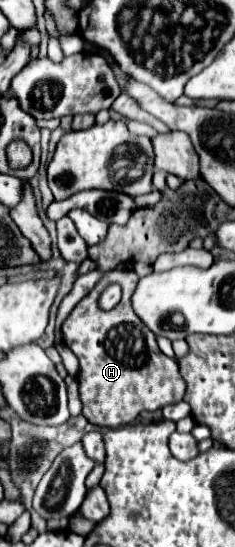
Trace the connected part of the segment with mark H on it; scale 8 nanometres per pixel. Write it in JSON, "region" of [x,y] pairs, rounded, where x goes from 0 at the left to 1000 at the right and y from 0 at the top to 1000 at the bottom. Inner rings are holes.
{"region":[[[562,492],[451,495],[409,525],[315,561],[264,594],[272,627],[340,660],[332,715],[349,729],[349,759],[417,781],[519,781],[562,773],[604,751],[664,751],[698,740],[757,737],[783,726],[783,693],[749,656],[681,645],[664,612],[596,587],[553,558],[587,503]],[[460,517],[511,517],[519,550],[460,572],[417,565],[417,543]]]}

